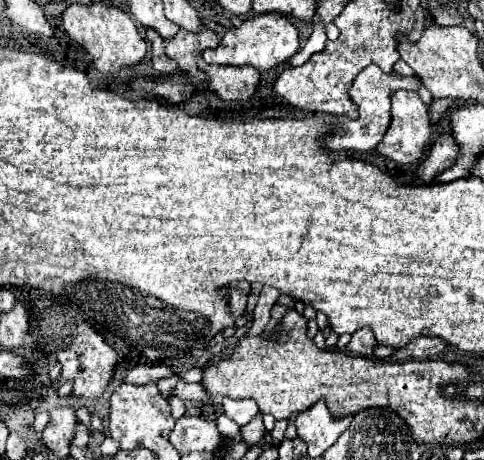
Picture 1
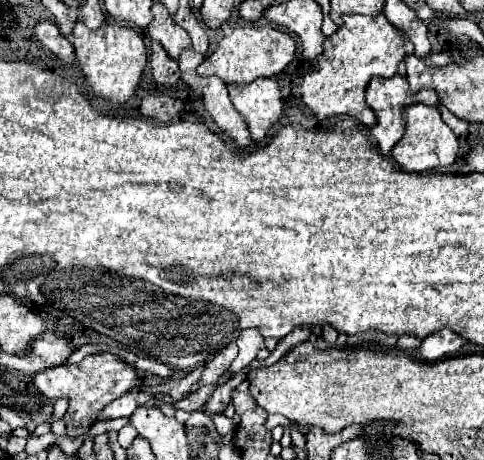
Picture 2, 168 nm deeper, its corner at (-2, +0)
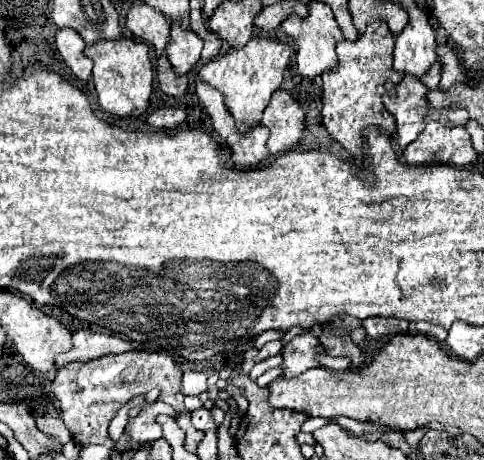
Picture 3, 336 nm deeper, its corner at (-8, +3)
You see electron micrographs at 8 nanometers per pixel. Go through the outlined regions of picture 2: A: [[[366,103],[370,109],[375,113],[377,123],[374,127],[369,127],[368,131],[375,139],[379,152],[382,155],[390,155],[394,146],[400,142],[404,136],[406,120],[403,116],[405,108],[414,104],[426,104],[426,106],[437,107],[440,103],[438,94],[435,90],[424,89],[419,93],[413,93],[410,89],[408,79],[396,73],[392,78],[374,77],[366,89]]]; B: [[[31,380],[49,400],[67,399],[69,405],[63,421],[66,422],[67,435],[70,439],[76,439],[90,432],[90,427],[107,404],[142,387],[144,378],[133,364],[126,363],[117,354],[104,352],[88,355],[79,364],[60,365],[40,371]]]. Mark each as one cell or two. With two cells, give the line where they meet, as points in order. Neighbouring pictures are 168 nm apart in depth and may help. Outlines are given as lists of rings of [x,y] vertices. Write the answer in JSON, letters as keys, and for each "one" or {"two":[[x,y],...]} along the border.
{"A":"one","B":"one"}

